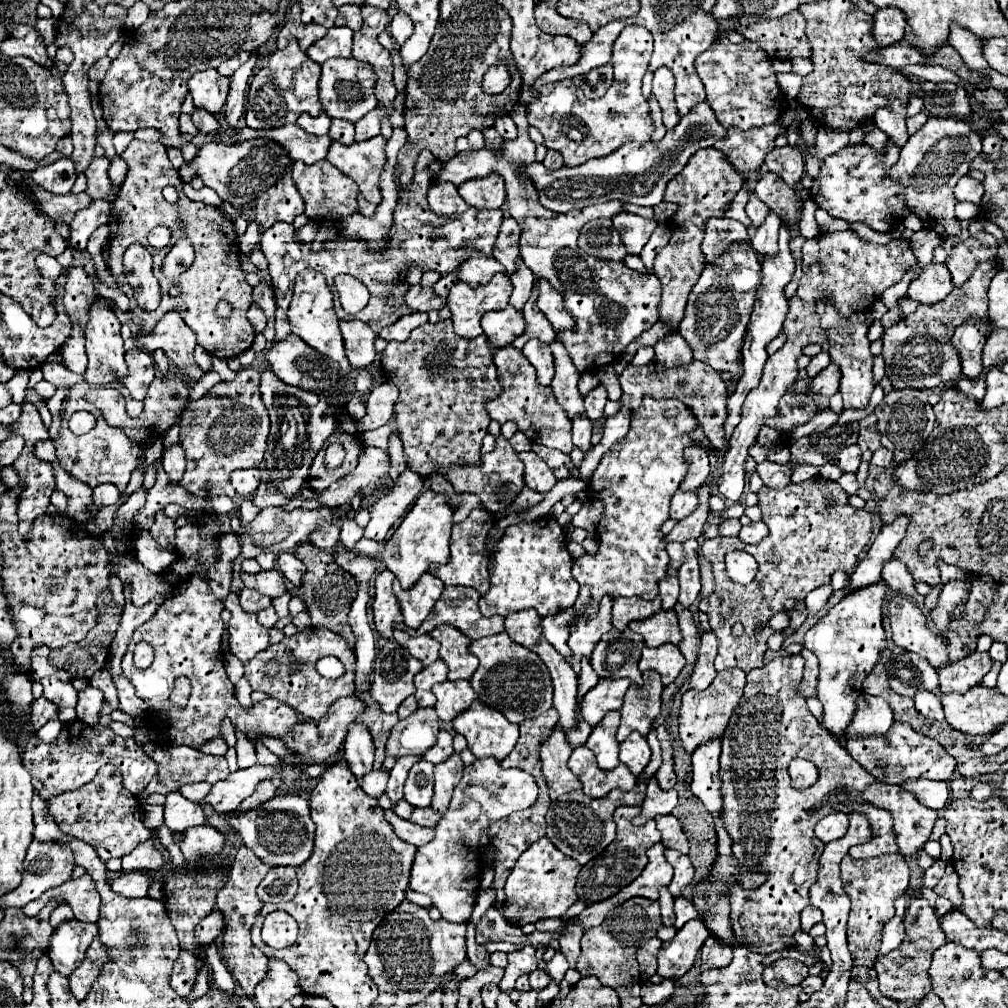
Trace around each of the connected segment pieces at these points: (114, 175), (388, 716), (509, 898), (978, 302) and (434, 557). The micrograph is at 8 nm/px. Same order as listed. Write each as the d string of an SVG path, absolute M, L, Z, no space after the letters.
M116 157L116 159L110 163L108 175L110 175L110 179L112 179L114 183L122 183L124 177L126 177L126 163L124 163L120 157Z
M368 695L362 697L366 701L366 713L362 713L362 717L355 720L356 723L362 723L368 727L368 731L374 737L374 745L376 745L376 759L374 759L374 769L380 769L386 757L386 741L390 735L390 729L398 723L398 715L396 713L384 713L380 709L378 703L374 703L374 699Z
M546 837L532 843L506 879L506 919L520 927L546 917L562 917L566 909L576 903L574 885L580 869L582 867L572 857L562 855Z
M986 261L984 265L978 265L978 269L970 275L970 279L962 287L954 287L946 301L940 301L938 305L918 305L918 309L912 315L900 319L894 327L890 327L884 333L882 357L886 361L886 375L890 377L896 389L906 387L928 389L946 381L958 381L962 377L958 351L954 349L950 339L954 329L972 317L982 321L988 333L992 333L994 327L990 325L986 309L988 309L988 285L996 271L998 271L996 261Z
M426 489L410 509L410 513L404 517L400 527L394 531L394 535L386 541L386 547L382 551L382 559L390 571L398 577L402 587L414 585L418 577L428 571L432 563L446 563L450 559L448 553L448 541L452 535L452 517L456 507L448 501L446 493L434 493L432 489Z

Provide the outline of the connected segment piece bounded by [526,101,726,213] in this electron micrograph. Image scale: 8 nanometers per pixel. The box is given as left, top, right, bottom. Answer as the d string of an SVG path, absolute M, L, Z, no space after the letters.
M702 101L696 103L680 119L680 123L664 135L660 143L646 145L626 143L622 145L622 149L616 149L606 157L590 159L578 167L564 165L556 171L546 169L542 163L534 163L530 165L530 169L526 169L526 177L530 177L534 185L538 185L540 203L548 209L556 209L558 213L568 213L572 209L582 209L586 205L606 203L610 199L656 207L664 199L666 183L684 169L690 155L700 147L712 147L714 141L718 141L718 137L724 137L724 133L726 129L718 123L712 107L706 101Z

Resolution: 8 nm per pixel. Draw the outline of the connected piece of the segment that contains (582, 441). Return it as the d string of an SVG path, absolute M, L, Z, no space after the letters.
M578 415L572 419L572 441L582 451L590 449L590 435L592 435L592 421L586 415Z

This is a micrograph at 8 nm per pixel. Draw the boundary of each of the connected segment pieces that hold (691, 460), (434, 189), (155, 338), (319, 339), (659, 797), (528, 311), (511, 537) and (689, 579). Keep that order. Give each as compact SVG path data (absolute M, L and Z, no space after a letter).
M692 445L684 449L684 459L688 461L688 473L680 483L680 487L686 491L696 491L698 485L702 485L702 481L706 481L706 477L710 475L708 453L702 447Z
M434 183L428 191L428 203L438 215L452 215L468 209L468 203L458 195L458 187L452 183Z
M168 311L166 317L158 321L152 333L140 335L135 339L129 338L124 341L125 350L134 348L156 351L164 349L164 353L178 365L182 375L188 375L188 381L198 381L204 371L194 365L192 351L196 347L194 331L184 323L182 315L178 311Z
M306 269L306 271L298 273L296 285L294 285L294 295L292 295L292 301L288 307L288 319L290 319L294 335L298 335L302 341L306 341L310 347L324 353L332 361L338 361L342 375L348 377L348 373L352 373L352 365L346 359L344 341L342 341L342 335L338 329L340 321L338 321L334 305L332 305L332 293L330 293L330 287L326 285L324 277L318 271Z
M650 777L646 799L642 803L640 815L636 815L632 821L634 825L644 825L646 821L654 819L656 815L672 813L672 809L678 805L678 793L676 791L662 791L656 777Z
M534 283L532 295L530 295L526 307L522 309L524 319L526 319L526 331L512 343L512 347L516 347L516 349L522 349L522 345L524 345L528 339L532 339L532 337L536 337L536 339L540 339L540 341L544 341L544 343L550 343L550 341L554 339L554 335L556 335L556 331L554 331L554 327L550 325L550 321L548 321L548 319L544 317L544 313L538 309L536 301L538 301L538 285Z
M552 515L534 523L510 525L506 537L492 547L490 565L490 589L480 597L484 617L506 617L522 609L536 609L540 617L546 617L568 609L578 597L578 583L570 573L572 557L566 549L566 531Z
M688 539L682 545L684 545L686 559L682 561L678 569L678 577L680 577L680 599L678 601L684 603L686 607L692 607L700 593L700 565L698 565L700 545L696 539Z

